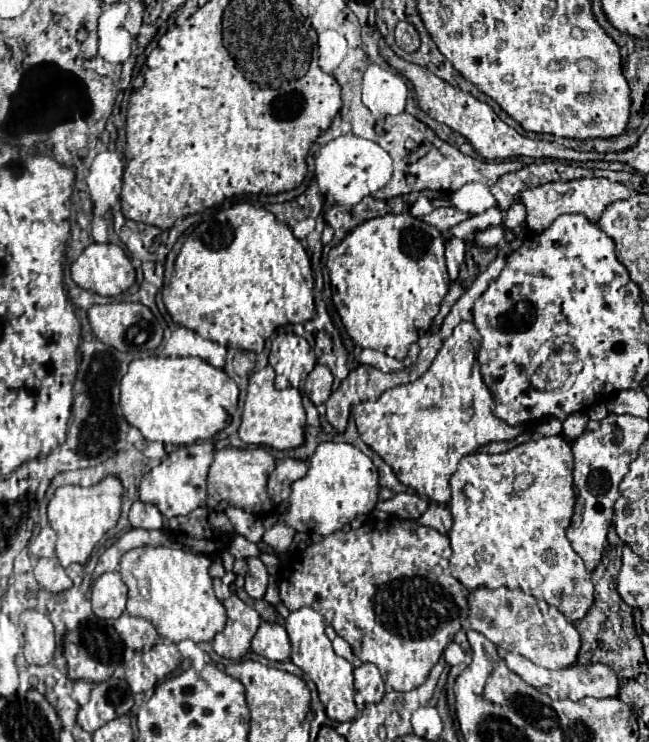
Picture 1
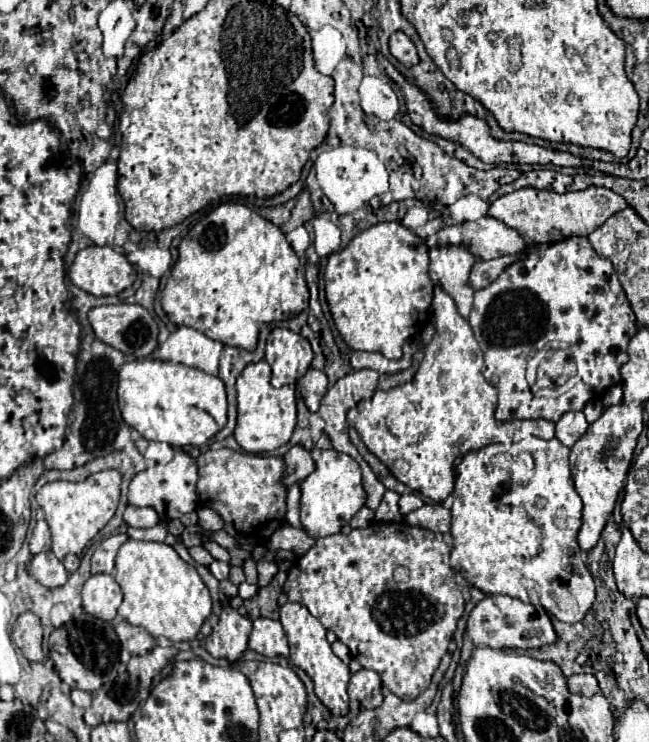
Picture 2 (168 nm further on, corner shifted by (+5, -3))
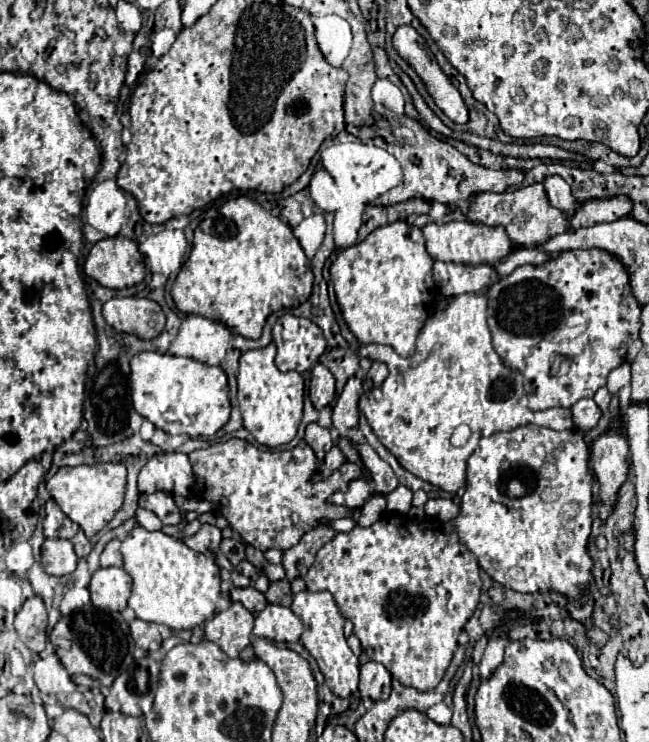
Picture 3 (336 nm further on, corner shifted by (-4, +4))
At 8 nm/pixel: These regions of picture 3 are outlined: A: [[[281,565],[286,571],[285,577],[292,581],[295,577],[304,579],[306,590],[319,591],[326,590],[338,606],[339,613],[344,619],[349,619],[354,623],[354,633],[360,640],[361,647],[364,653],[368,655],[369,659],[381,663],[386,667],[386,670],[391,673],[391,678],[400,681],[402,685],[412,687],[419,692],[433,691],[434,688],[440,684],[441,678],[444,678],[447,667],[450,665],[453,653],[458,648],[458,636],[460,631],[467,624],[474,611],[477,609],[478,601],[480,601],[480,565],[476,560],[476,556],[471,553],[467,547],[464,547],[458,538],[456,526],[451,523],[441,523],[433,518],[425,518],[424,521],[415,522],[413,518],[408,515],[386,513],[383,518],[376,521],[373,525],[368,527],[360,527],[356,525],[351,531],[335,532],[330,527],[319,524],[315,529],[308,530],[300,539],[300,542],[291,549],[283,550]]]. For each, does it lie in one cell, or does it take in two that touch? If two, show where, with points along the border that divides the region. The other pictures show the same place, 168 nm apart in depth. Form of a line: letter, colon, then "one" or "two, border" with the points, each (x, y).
A: two, border (336, 533), (315, 553), (310, 566), (301, 577)

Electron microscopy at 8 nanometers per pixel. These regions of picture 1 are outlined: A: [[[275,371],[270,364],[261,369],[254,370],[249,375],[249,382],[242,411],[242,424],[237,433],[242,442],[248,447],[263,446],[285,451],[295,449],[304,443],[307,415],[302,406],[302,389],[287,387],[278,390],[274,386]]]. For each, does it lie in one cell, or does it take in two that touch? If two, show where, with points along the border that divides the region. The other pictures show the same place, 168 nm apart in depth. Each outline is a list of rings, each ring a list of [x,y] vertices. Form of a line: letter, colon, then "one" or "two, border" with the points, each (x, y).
A: one

